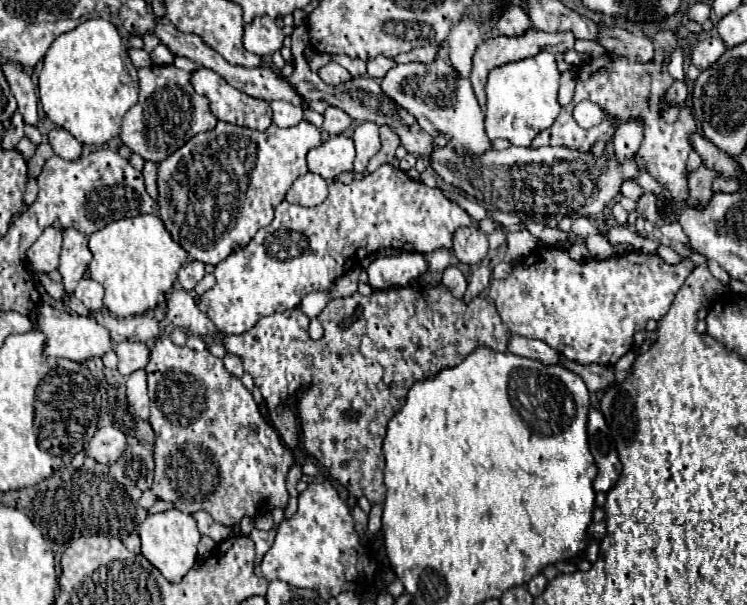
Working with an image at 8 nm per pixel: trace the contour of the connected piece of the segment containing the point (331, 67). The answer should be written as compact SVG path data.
M337 62L325 64L325 66L319 70L319 76L321 76L321 80L323 80L325 84L329 84L329 86L343 84L343 82L347 82L347 80L351 78L349 72L347 72L343 66L339 66Z

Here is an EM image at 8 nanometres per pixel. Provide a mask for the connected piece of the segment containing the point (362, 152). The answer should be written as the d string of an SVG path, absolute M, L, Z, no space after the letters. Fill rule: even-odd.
M363 122L355 128L353 132L353 142L357 148L357 158L355 158L355 172L363 172L367 162L381 150L381 140L379 140L379 126L373 122Z

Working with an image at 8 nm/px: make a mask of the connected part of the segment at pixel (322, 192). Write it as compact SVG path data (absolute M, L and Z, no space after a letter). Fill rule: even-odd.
M313 172L297 178L287 192L287 202L299 206L317 206L327 198L327 182Z

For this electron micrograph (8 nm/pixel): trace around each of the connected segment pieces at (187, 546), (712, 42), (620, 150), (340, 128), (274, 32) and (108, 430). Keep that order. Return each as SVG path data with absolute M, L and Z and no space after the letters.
M167 510L153 516L147 516L147 520L139 526L141 536L141 554L169 580L179 582L195 564L197 560L197 544L199 544L199 532L197 522L193 516L183 514L179 510Z
M709 36L709 38L701 40L701 42L693 48L691 62L693 62L699 70L705 70L705 68L709 68L711 64L715 64L723 52L725 52L723 40L717 38L717 36Z
M621 124L617 128L615 138L613 138L613 148L615 148L617 164L627 162L639 150L641 136L643 136L641 124Z
M329 106L323 116L325 116L323 130L325 130L327 134L331 134L331 136L343 134L343 132L351 126L351 122L353 122L349 116L345 116L343 110L339 110L339 108L335 108L335 106Z
M259 16L253 22L245 24L243 44L249 52L257 56L277 52L283 46L283 38L283 32L275 26L275 22L269 16Z
M103 426L95 432L95 436L85 444L85 454L95 458L101 464L109 464L121 456L127 448L125 434L113 426Z

